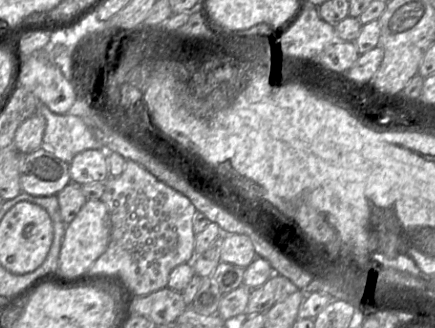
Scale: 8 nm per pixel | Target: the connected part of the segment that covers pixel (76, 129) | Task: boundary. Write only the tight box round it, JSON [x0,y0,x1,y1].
[39,102,102,164]

